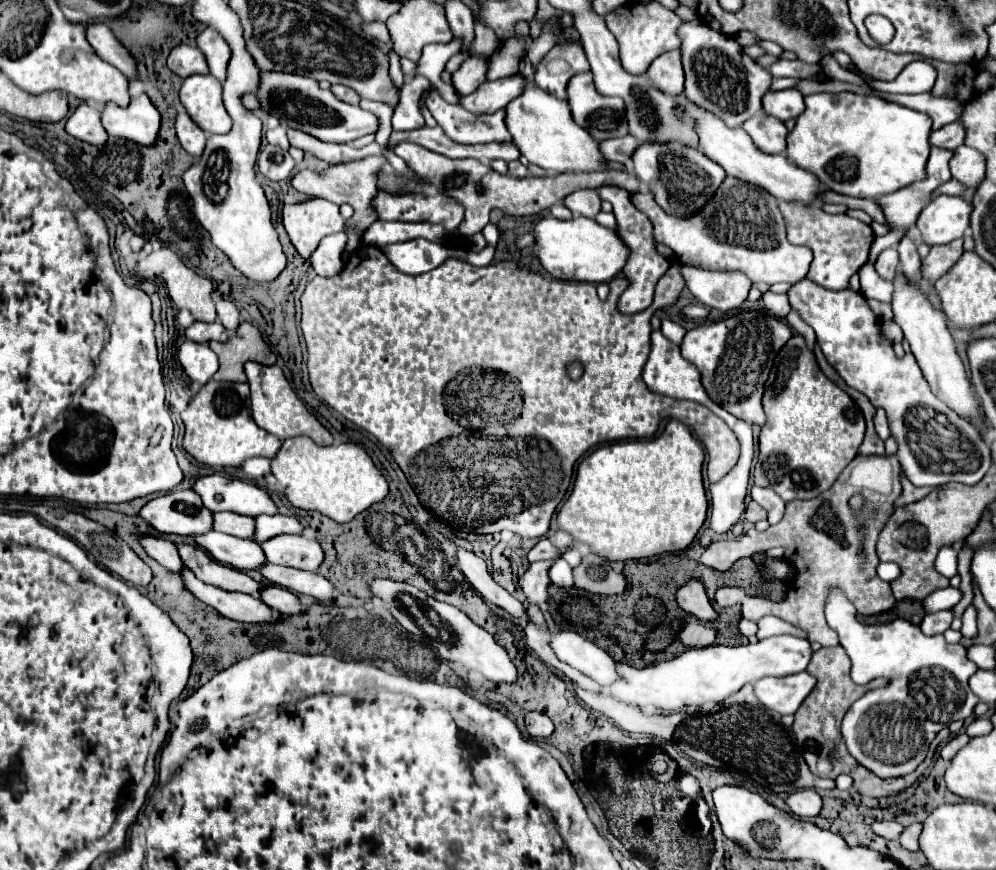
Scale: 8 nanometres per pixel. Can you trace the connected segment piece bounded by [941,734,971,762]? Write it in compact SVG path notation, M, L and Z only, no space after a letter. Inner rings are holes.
M957 734L957 736L953 736L945 746L943 746L943 750L941 750L941 758L945 760L945 762L949 762L967 742L969 742L971 738L967 736L967 734Z

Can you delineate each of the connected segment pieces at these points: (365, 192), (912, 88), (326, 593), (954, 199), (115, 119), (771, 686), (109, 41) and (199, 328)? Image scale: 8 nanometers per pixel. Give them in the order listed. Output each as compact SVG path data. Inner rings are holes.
M369 156L363 160L355 160L349 164L341 164L341 166L329 166L323 172L313 172L313 170L299 170L293 178L291 184L307 194L307 196L319 196L325 198L333 204L351 204L355 208L353 218L349 220L349 226L357 226L357 230L369 228L369 224L375 220L375 212L371 208L371 194L377 192L377 174L379 174L379 166L383 166L387 160L383 156Z
M919 60L919 62L911 62L909 66L905 66L905 70L893 82L870 79L866 83L871 88L883 90L883 92L921 94L921 92L931 92L933 84L935 84L935 76L937 76L935 68L931 64Z
M265 564L257 570L267 578L267 582L287 588L295 594L307 594L321 602L331 600L333 596L333 584L327 578L319 576L317 572L305 572L305 570L275 566L275 564Z
M935 196L919 214L919 238L929 244L949 244L969 228L973 204L965 196Z
M141 94L127 108L107 104L103 110L103 128L111 136L133 140L141 146L153 146L159 136L161 114L151 100Z
M809 672L789 674L783 678L767 676L753 682L753 690L759 702L765 708L775 710L779 714L795 714L795 710L807 698L813 686L815 686L815 678Z
M103 22L85 24L87 26L87 40L95 48L101 60L113 64L117 70L121 70L131 82L137 80L137 66L131 56L131 52L113 36L111 28Z
M193 322L187 330L185 336L193 342L209 342L209 340L217 340L217 342L225 342L229 338L229 334L225 332L225 328L221 328L221 322Z

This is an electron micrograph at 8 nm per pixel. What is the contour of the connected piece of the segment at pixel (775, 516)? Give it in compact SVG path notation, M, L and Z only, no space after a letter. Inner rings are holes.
M753 486L751 496L755 502L759 502L767 512L769 512L769 522L777 524L783 516L785 510L785 502L777 496L777 492L769 490L769 488L761 488L761 486Z

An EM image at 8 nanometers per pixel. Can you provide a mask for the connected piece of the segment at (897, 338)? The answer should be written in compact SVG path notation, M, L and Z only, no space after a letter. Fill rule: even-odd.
M893 320L883 322L883 326L881 326L881 334L883 334L885 338L889 338L891 342L901 342L901 328L899 328Z

